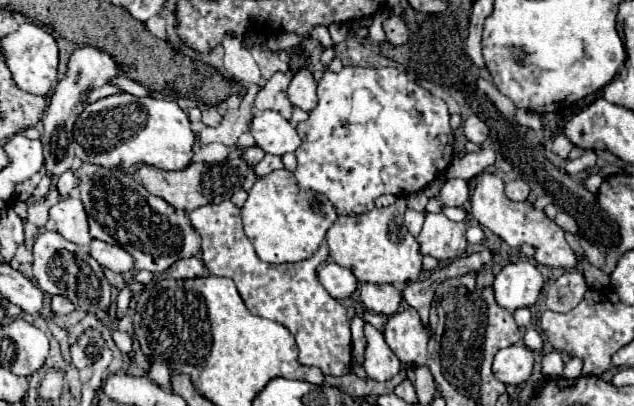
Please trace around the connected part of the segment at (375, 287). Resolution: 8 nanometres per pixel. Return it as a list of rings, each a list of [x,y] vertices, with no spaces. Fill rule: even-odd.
[[[366,282],[360,286],[360,300],[366,306],[366,310],[392,316],[398,312],[402,296],[394,284],[368,284]]]

